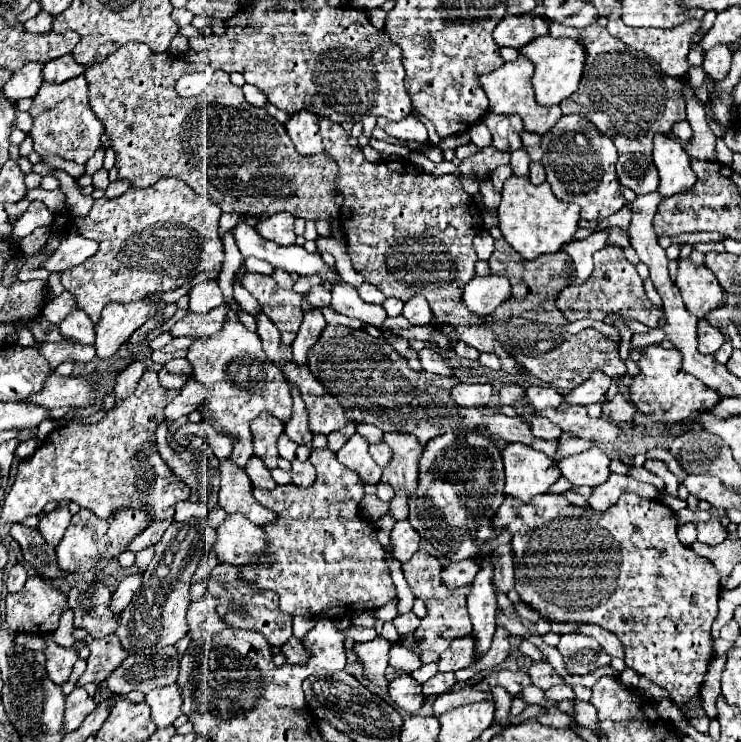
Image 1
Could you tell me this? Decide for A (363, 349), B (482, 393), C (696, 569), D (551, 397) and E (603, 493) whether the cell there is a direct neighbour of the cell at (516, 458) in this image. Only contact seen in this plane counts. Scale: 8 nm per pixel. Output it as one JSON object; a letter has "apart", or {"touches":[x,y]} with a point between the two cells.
{"A":{"touches":[531,447]},"B":"apart","C":{"touches":[522,500]},"D":"apart","E":"apart"}

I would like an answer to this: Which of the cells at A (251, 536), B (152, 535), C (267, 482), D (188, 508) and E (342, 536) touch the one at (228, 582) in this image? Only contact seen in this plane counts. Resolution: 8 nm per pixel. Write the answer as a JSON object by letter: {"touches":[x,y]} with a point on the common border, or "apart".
{"A":{"touches":[228,563]},"B":"apart","C":"apart","D":"apart","E":{"touches":[264,589]}}

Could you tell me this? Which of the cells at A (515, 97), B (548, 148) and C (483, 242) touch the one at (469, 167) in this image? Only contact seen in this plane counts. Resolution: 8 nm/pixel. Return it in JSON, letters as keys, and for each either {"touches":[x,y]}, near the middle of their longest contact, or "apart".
{"A":"apart","B":"apart","C":"apart"}

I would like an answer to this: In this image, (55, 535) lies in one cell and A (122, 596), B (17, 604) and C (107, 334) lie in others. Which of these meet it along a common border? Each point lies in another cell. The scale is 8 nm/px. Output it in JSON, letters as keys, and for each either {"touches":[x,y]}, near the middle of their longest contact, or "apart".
{"A":"apart","B":"apart","C":"apart"}

